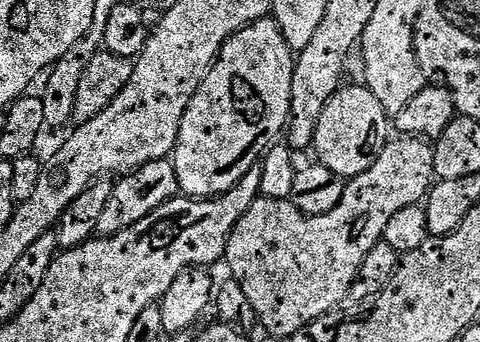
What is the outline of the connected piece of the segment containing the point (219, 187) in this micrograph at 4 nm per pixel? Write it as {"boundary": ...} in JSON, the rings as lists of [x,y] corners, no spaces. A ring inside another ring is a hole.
{"boundary":[[[272,18],[257,20],[254,24],[248,24],[247,27],[240,28],[222,46],[221,53],[217,56],[217,61],[213,63],[211,70],[203,78],[199,90],[191,98],[191,102],[183,114],[183,122],[179,126],[179,138],[177,139],[176,146],[173,148],[171,159],[175,166],[175,174],[179,178],[179,189],[184,195],[190,198],[208,198],[211,196],[221,196],[227,190],[231,190],[231,186],[235,186],[239,182],[239,178],[243,178],[243,174],[247,174],[247,170],[251,170],[253,166],[259,163],[270,145],[280,137],[277,135],[280,132],[282,135],[286,131],[289,122],[289,107],[291,106],[291,82],[293,81],[294,63],[295,53],[289,47],[287,41],[285,41],[285,34],[281,31],[281,27]]]}

